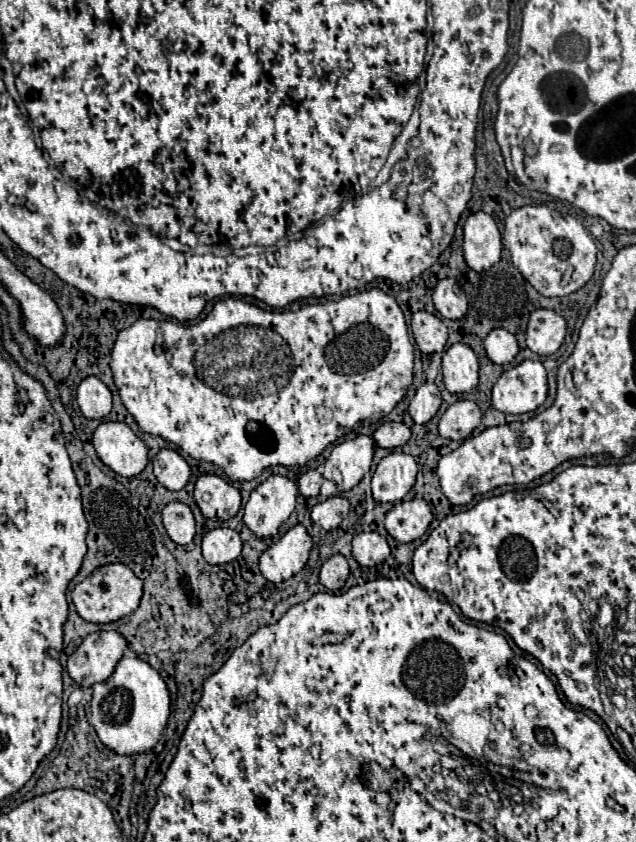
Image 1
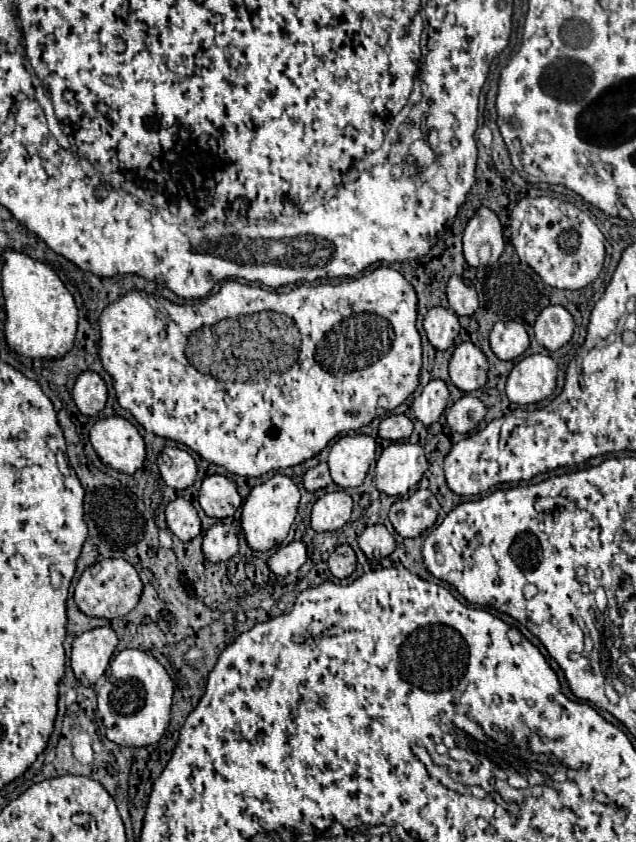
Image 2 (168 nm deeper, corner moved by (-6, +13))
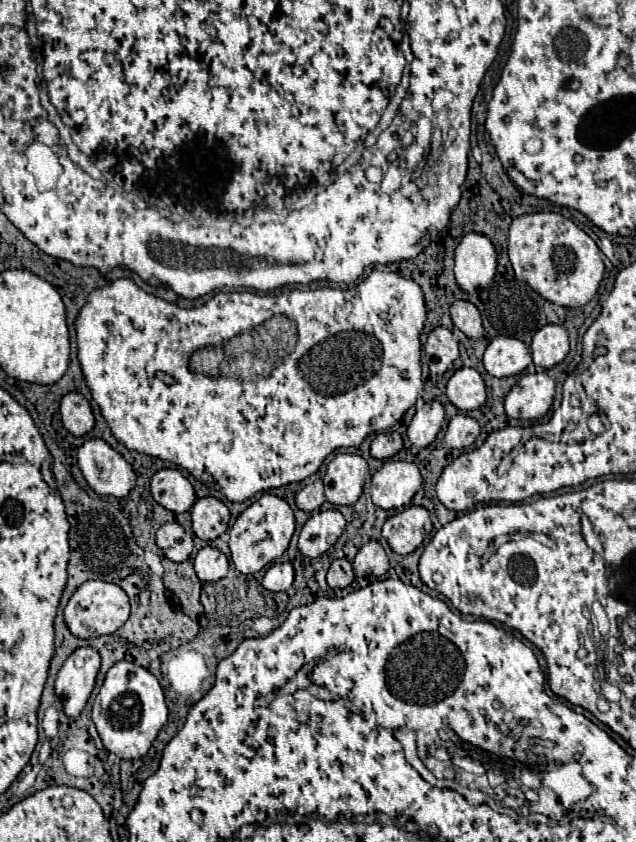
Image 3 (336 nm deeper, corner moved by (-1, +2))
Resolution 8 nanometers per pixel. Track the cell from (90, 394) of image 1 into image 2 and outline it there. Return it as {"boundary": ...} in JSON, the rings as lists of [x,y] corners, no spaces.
{"boundary":[[[84,371],[76,379],[72,395],[78,409],[84,415],[98,415],[108,401],[108,387],[106,387],[106,381],[98,373]]]}

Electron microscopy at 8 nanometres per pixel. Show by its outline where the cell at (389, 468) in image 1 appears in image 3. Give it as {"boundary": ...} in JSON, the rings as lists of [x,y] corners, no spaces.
{"boundary":[[[387,460],[371,478],[371,500],[383,510],[403,510],[421,488],[417,464]]]}

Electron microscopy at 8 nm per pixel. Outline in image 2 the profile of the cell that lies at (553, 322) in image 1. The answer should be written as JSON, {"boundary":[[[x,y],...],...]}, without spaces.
{"boundary":[[[562,305],[544,307],[534,323],[536,339],[548,349],[556,351],[572,339],[574,319]]]}

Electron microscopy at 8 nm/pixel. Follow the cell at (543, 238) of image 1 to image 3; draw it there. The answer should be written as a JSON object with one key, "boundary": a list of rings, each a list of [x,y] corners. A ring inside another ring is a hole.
{"boundary":[[[553,212],[525,214],[511,222],[509,260],[519,280],[527,282],[545,300],[567,308],[585,306],[597,294],[605,274],[597,244],[569,218]],[[527,264],[533,268],[527,270]]]}

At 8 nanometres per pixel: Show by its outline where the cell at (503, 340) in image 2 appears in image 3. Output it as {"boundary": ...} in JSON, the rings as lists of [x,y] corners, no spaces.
{"boundary":[[[497,336],[489,342],[483,356],[485,370],[495,378],[521,374],[531,364],[531,352],[525,342],[509,336]]]}

